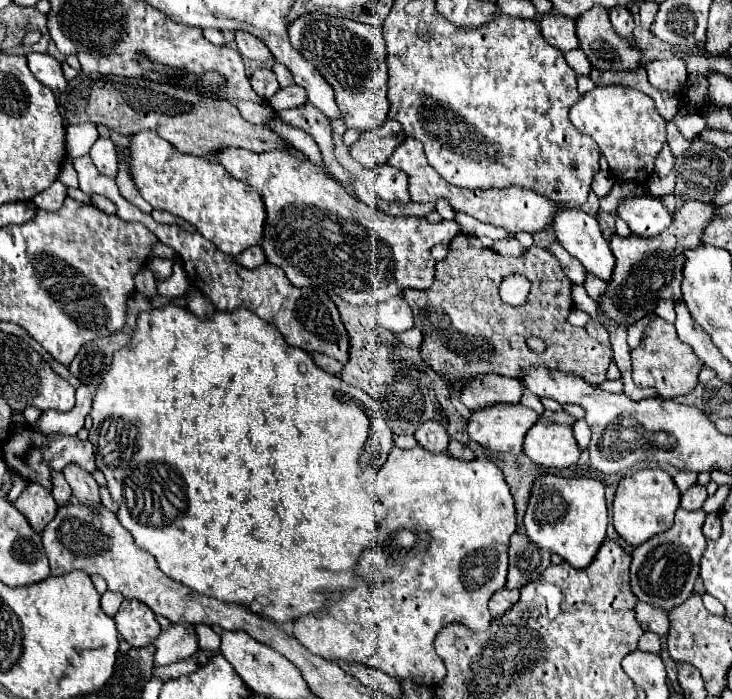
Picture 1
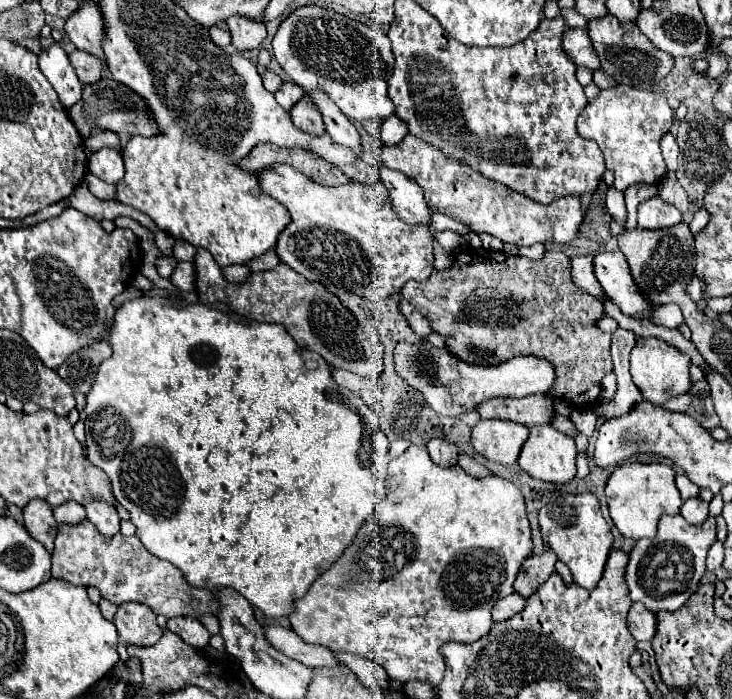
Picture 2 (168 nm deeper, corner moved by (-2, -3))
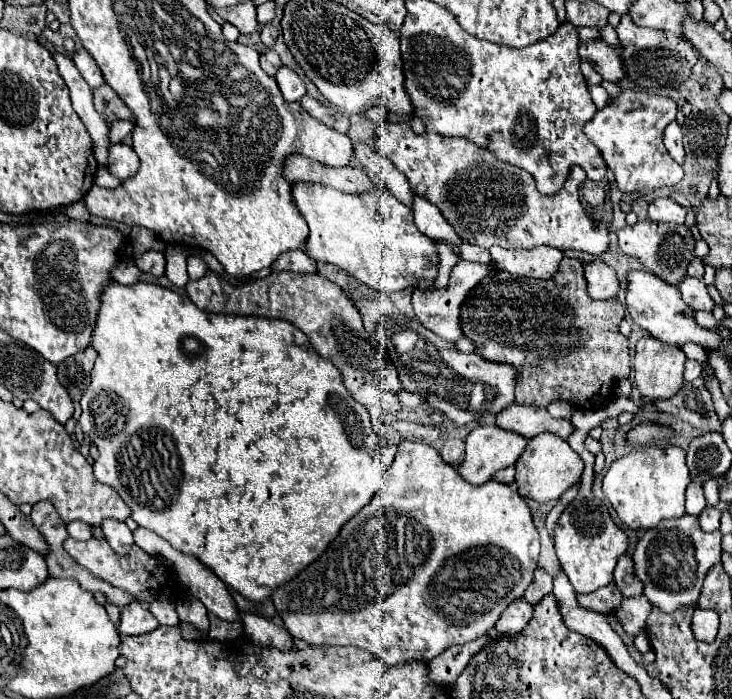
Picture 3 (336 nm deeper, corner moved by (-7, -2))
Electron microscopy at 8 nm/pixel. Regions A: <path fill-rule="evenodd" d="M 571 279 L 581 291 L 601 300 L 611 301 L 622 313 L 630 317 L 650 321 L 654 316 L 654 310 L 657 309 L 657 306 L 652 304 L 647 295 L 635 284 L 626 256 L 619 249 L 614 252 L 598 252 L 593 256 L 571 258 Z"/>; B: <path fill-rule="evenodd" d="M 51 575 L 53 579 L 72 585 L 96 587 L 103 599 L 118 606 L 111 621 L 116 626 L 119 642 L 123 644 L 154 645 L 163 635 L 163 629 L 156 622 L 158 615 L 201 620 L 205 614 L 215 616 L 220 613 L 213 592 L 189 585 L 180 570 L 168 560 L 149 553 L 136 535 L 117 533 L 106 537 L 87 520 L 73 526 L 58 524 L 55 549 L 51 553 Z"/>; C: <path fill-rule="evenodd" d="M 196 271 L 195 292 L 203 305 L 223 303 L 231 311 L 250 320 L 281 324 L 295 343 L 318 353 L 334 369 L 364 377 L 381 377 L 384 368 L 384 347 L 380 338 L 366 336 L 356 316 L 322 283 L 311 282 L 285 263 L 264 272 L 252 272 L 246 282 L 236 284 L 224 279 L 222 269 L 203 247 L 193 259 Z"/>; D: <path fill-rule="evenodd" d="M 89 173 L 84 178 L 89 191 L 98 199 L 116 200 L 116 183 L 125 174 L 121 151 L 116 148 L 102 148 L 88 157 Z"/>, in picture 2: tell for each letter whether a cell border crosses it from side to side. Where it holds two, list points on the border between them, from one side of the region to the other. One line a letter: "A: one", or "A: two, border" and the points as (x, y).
A: two, border (593, 256), (593, 270), (605, 298)
B: two, border (118, 606), (128, 601), (142, 602), (156, 615)
C: one
D: two, border (89, 173), (92, 172), (97, 177), (114, 184)

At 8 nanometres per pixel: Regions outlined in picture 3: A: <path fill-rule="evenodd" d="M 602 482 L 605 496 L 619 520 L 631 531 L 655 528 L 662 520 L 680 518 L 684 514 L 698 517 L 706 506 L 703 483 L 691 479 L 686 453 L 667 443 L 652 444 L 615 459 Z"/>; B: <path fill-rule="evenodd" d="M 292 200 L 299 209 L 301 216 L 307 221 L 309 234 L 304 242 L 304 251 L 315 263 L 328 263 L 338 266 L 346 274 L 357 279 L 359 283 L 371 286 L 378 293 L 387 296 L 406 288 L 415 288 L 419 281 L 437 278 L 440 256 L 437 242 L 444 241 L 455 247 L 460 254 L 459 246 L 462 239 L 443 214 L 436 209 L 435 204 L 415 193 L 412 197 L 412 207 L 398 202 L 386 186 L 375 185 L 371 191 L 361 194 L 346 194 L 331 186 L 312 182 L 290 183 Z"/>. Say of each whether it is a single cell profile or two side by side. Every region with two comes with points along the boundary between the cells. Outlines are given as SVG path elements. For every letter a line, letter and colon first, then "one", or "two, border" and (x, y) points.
A: two, border (692, 481), (688, 484), (685, 491), (683, 505), (686, 513)
B: two, border (412, 207), (411, 213), (414, 225), (436, 242)

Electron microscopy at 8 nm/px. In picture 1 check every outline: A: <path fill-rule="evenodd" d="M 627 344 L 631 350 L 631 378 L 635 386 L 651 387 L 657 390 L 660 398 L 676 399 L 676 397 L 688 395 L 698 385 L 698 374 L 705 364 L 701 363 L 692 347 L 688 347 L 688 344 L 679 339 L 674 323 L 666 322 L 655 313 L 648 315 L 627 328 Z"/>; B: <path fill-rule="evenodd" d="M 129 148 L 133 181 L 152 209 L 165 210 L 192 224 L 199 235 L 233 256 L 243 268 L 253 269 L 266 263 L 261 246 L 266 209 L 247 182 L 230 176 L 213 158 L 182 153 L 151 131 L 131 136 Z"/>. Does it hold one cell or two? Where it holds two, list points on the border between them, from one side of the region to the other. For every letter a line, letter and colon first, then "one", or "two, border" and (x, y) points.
A: two, border (651, 315), (643, 329), (638, 345), (631, 351)
B: two, border (260, 245), (256, 244), (248, 247), (233, 257)

